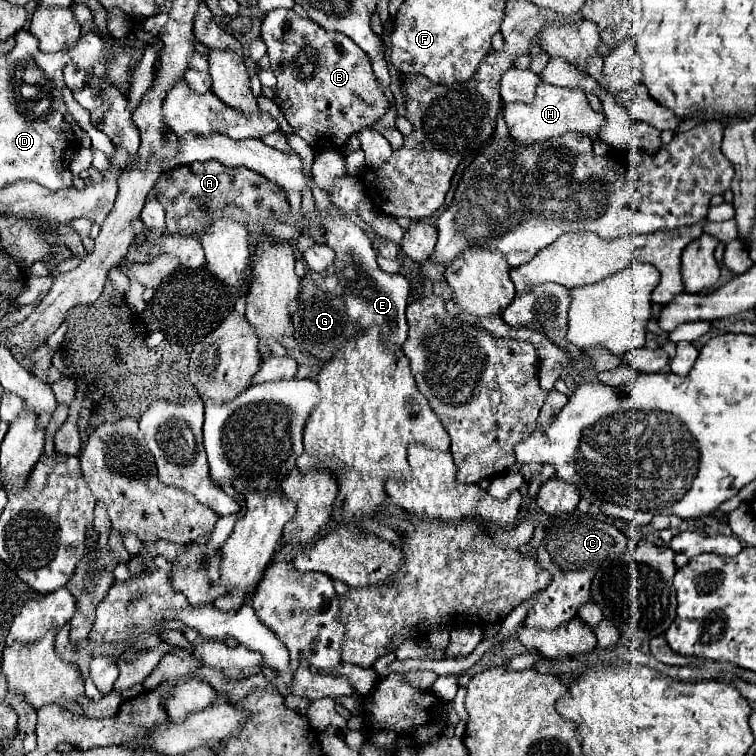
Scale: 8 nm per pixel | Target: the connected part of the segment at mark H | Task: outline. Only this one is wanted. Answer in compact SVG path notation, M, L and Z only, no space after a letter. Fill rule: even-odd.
M538 84L536 98L532 102L504 104L504 120L514 140L524 144L534 144L554 136L562 136L566 132L582 132L582 134L600 132L604 127L605 115L603 112L594 112L588 106L586 92L580 88L558 88L552 84Z

